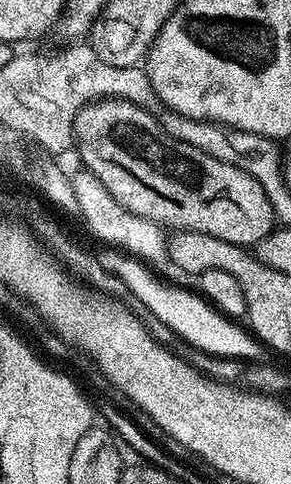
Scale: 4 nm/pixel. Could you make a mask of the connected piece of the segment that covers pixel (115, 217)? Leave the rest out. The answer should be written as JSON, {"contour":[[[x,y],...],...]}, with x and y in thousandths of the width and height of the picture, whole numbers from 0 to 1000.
{"contour":[[[278,353],[278,360],[247,368],[247,376],[278,430],[275,446],[306,455],[309,477],[354,498],[347,502],[526,552],[540,552],[553,537],[570,537],[574,481],[557,467],[536,465],[519,452],[467,448],[450,436],[436,436],[320,357]]]}

